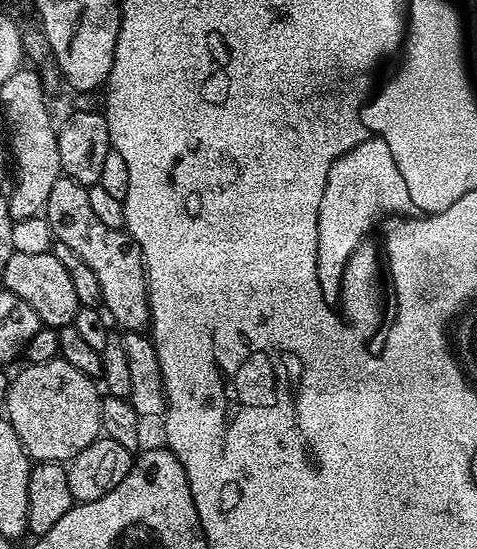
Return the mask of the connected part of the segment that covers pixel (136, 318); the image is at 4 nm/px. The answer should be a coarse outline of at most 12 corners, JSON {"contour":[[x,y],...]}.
{"contour":[[77,180],[45,209],[52,239],[93,268],[120,331],[150,327],[141,248],[105,228]]}

